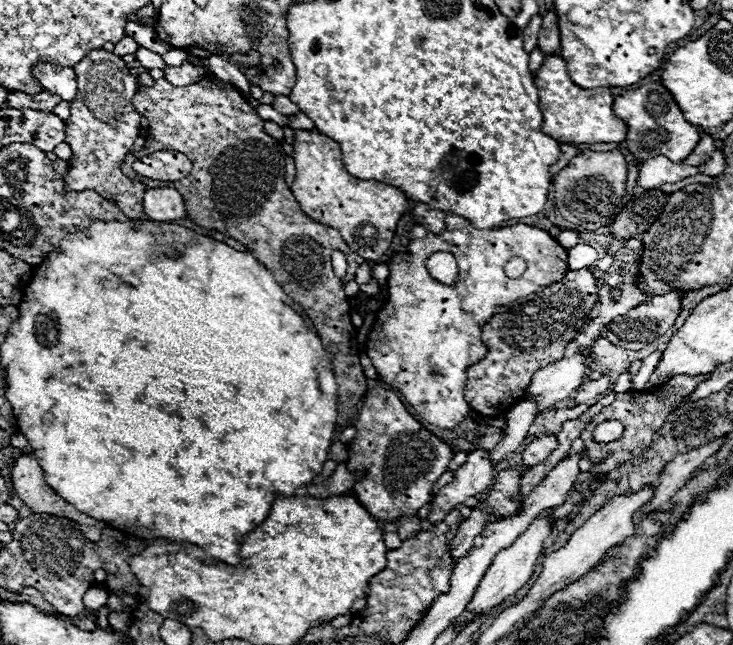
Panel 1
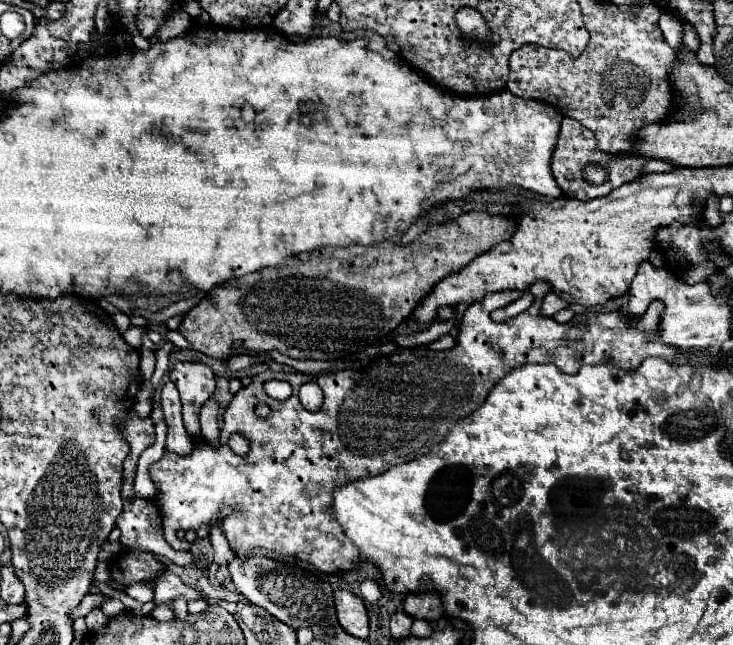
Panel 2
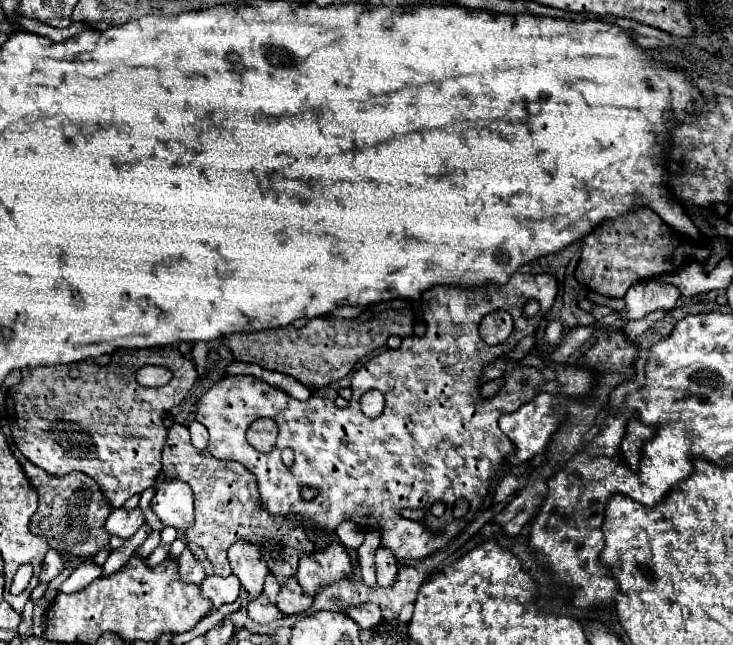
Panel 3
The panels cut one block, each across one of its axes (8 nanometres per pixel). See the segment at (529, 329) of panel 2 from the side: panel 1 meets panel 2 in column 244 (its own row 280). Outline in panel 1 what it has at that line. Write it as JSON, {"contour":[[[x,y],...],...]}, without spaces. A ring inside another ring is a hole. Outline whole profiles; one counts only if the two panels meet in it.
{"contour":[[[446,214],[446,230],[442,234],[432,234],[420,226],[414,226],[408,238],[408,252],[394,254],[390,260],[386,260],[390,268],[388,298],[376,312],[376,320],[366,340],[366,354],[372,360],[378,376],[386,384],[398,388],[422,420],[452,430],[462,424],[472,410],[464,398],[466,368],[480,362],[488,352],[482,342],[482,326],[496,314],[496,306],[512,304],[520,298],[536,294],[544,286],[558,282],[568,272],[568,254],[546,230],[528,224],[506,226],[498,230],[478,230],[466,218],[456,214]],[[434,252],[450,252],[456,256],[458,278],[454,284],[442,284],[426,270],[426,258]],[[514,256],[524,258],[528,262],[528,270],[520,278],[510,280],[504,274],[504,264]]]}

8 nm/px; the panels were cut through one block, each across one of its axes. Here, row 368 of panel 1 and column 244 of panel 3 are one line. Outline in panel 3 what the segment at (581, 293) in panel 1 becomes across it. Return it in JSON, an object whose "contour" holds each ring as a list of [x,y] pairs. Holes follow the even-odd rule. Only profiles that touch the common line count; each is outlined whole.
{"contour":[[[172,424],[168,430],[168,440],[162,450],[162,472],[164,478],[176,478],[184,480],[194,494],[194,526],[185,532],[187,544],[198,544],[204,548],[208,560],[212,562],[214,574],[226,577],[232,574],[226,550],[234,540],[248,540],[250,544],[256,544],[260,548],[262,558],[266,560],[268,568],[276,574],[278,582],[284,584],[286,578],[294,576],[298,568],[298,560],[302,554],[314,552],[314,542],[304,532],[304,524],[280,516],[268,514],[268,510],[262,506],[258,482],[254,474],[250,474],[242,464],[238,462],[220,462],[210,452],[198,450],[190,442],[190,434],[186,426]],[[264,538],[274,538],[284,544],[282,558],[270,558],[266,550],[262,548]]]}

